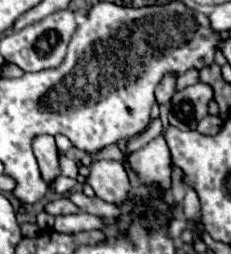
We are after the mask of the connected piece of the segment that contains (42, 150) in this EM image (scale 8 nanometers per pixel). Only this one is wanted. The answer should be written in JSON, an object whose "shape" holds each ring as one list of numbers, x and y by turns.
{"shape":[[38,136,32,144,34,156,38,160,42,180,46,184,52,184,60,176,60,158,58,158,58,148,54,144,52,136]]}

